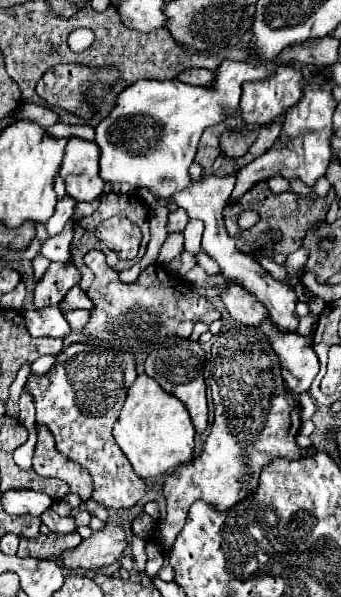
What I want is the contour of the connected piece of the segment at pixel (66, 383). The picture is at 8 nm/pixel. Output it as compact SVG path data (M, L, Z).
M75 343L75 345L69 345L67 349L63 349L57 355L55 365L49 369L47 375L43 375L43 377L29 377L29 381L27 381L27 389L35 397L37 423L49 427L49 431L55 437L59 453L63 453L67 459L79 463L81 467L85 467L91 473L93 489L95 489L93 499L97 503L105 505L105 507L111 507L111 509L131 507L145 495L143 479L139 479L133 473L131 463L121 453L121 449L115 443L113 433L111 433L113 425L115 425L115 421L119 417L119 411L121 411L121 407L125 403L127 389L131 387L135 377L137 377L137 373L135 373L135 359L129 353L117 351L117 349L99 347L99 345Z

